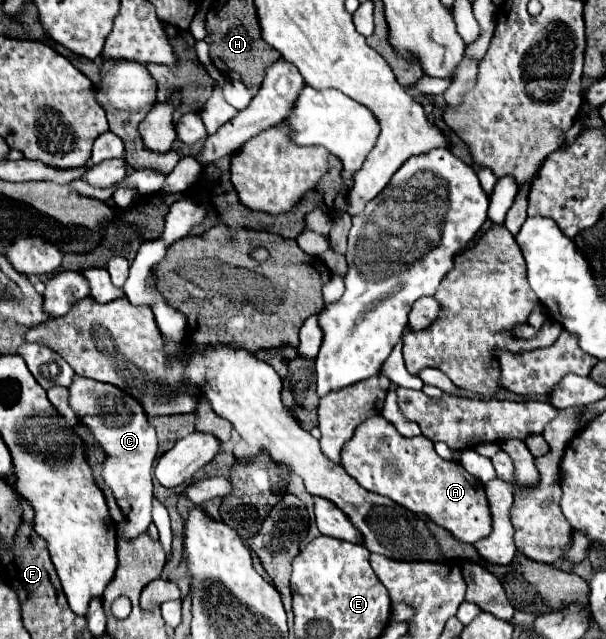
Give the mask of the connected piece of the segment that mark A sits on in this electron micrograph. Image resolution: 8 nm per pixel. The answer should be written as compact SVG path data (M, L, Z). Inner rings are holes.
M379 414L357 426L353 438L341 450L341 464L365 490L389 496L403 508L429 516L461 542L475 544L491 534L491 512L483 484L459 462L439 458L429 438L405 438Z

